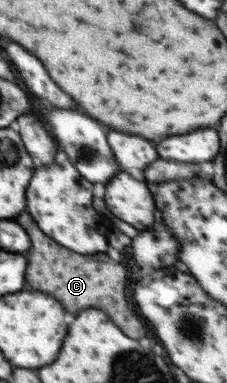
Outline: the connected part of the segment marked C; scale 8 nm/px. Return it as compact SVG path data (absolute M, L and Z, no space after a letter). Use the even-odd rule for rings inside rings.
M27 211L21 213L17 221L29 233L33 243L33 247L29 249L29 269L31 269L29 273L33 275L33 281L35 281L33 287L37 291L45 291L53 295L69 313L79 313L89 305L95 309L105 309L105 313L109 313L109 317L117 321L117 327L131 339L141 339L145 337L145 333L149 333L149 321L141 317L141 311L133 301L133 269L129 269L129 265L121 265L121 261L113 261L109 253L99 253L99 255L73 253L71 255L69 249L57 245L51 237L43 233Z

